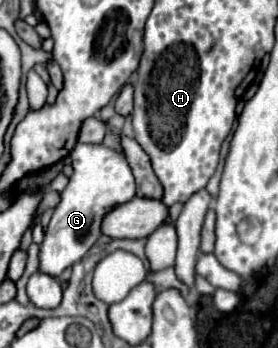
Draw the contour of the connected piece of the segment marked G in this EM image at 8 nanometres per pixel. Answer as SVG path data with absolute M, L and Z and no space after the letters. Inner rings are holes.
M77 143L75 149L71 151L71 165L75 171L69 179L69 185L61 193L61 203L55 207L51 223L45 231L45 245L41 243L39 249L39 271L53 277L59 277L67 267L83 259L83 255L91 249L91 245L101 237L101 221L97 221L97 197L105 209L135 197L133 173L123 153L117 153L103 145ZM97 155L105 155L99 175L97 175Z

